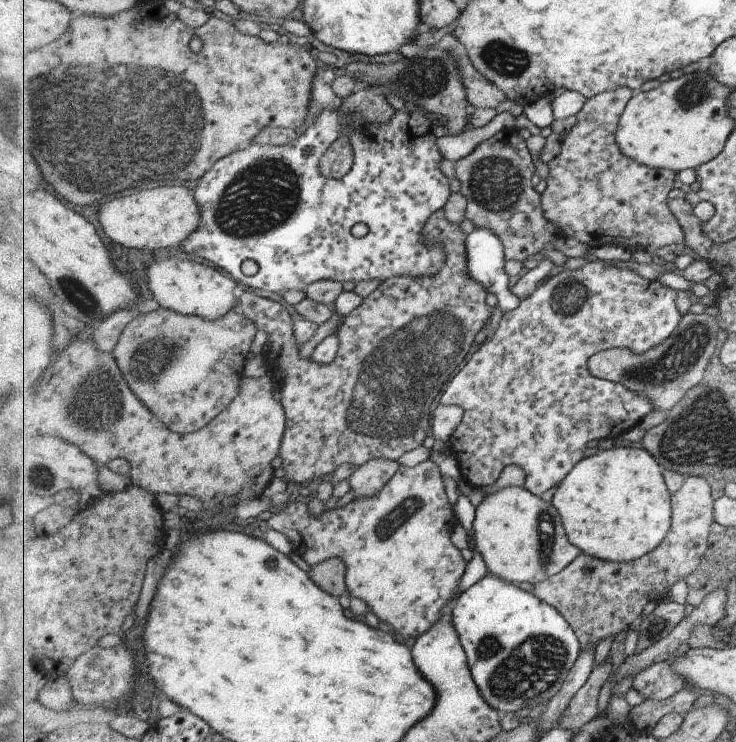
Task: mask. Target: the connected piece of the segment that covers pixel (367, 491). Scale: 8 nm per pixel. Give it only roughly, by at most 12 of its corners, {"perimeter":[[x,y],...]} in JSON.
{"perimeter":[[377,458],[349,476],[356,498],[381,492],[401,467]]}

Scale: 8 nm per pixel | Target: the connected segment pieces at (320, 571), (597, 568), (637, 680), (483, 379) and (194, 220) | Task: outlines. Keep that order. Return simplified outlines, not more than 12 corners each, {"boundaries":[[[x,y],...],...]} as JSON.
{"boundaries":[[[330,558],[309,576],[335,598],[348,592],[347,564]],[[687,475],[665,540],[633,562],[581,553],[534,584],[583,650],[636,626],[700,568],[711,479]],[[669,660],[632,679],[643,700],[665,700],[687,686]],[[589,261],[502,315],[439,398],[462,479],[543,496],[649,396],[593,376],[677,290]],[[185,186],[111,198],[101,226],[137,250],[179,249],[201,224]]]}

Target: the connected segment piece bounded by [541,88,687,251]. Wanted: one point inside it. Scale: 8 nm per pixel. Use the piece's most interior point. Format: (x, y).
(596, 195)

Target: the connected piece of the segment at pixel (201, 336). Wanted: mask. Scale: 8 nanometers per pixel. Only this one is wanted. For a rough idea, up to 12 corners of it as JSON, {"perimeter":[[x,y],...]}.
{"perimeter":[[159,308],[114,355],[175,433],[239,396],[257,326]]}

